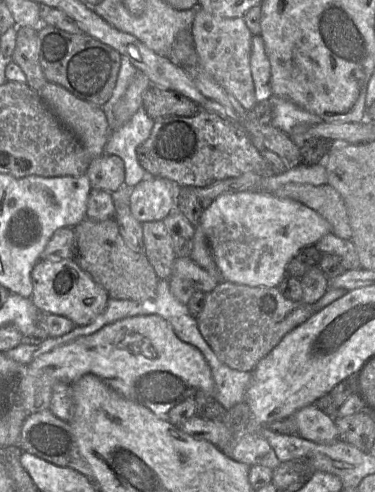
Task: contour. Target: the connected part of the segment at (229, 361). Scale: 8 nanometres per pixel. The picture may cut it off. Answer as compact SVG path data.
M222 281L205 294L204 307L196 321L201 335L222 363L238 371L252 372L257 363L270 353L287 333L306 322L313 314L312 304L289 300L277 287L250 287Z

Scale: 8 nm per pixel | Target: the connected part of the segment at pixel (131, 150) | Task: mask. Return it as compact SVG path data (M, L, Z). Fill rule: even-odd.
M141 106L131 119L117 129L113 129L104 147L107 155L116 155L124 162L124 186L135 187L147 177L147 172L139 164L136 149L148 139L154 120Z

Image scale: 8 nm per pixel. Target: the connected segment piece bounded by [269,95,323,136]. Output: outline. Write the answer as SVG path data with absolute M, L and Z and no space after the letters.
M272 95L269 103L273 109L271 126L291 136L297 126L313 126L323 122L322 118L302 109L292 101Z

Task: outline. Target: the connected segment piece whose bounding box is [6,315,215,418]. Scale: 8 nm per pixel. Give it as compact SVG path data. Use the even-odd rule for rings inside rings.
M140 315L124 318L112 324L104 326L99 331L93 334L79 337L72 342L58 346L50 352L44 353L35 358L30 364L26 365L23 376L19 377L15 382L11 382L6 385L12 385L12 391L14 391L14 403L19 403L20 405L22 405L23 408L27 411L27 416L29 416L31 414L38 413L50 408L52 388L56 383L62 382L71 385L77 379L86 374L94 374L98 376L105 384L111 387L118 394L130 401L147 407L160 418L167 418L168 412L175 405L181 403L188 397L195 396L197 392L205 392L215 397L215 383L212 377L211 368L206 361L204 355L195 346L181 341L175 334L171 324L159 315Z

